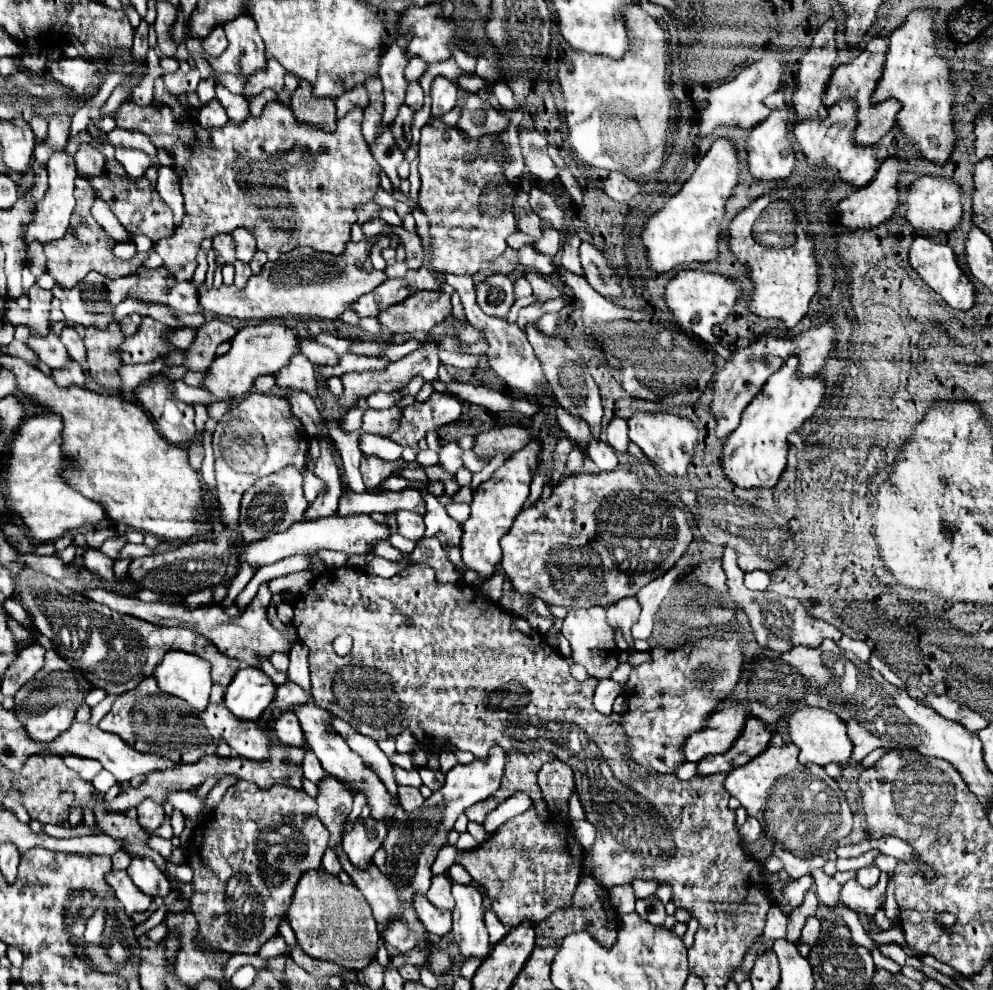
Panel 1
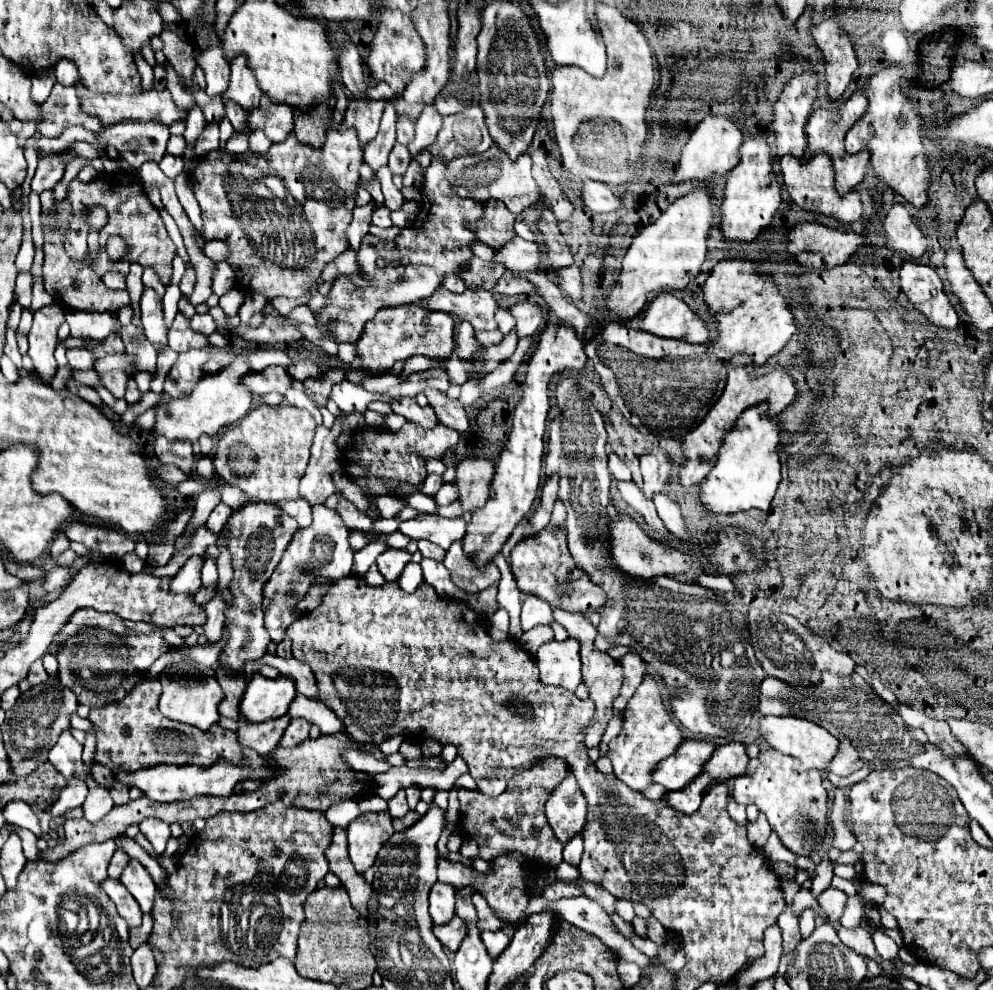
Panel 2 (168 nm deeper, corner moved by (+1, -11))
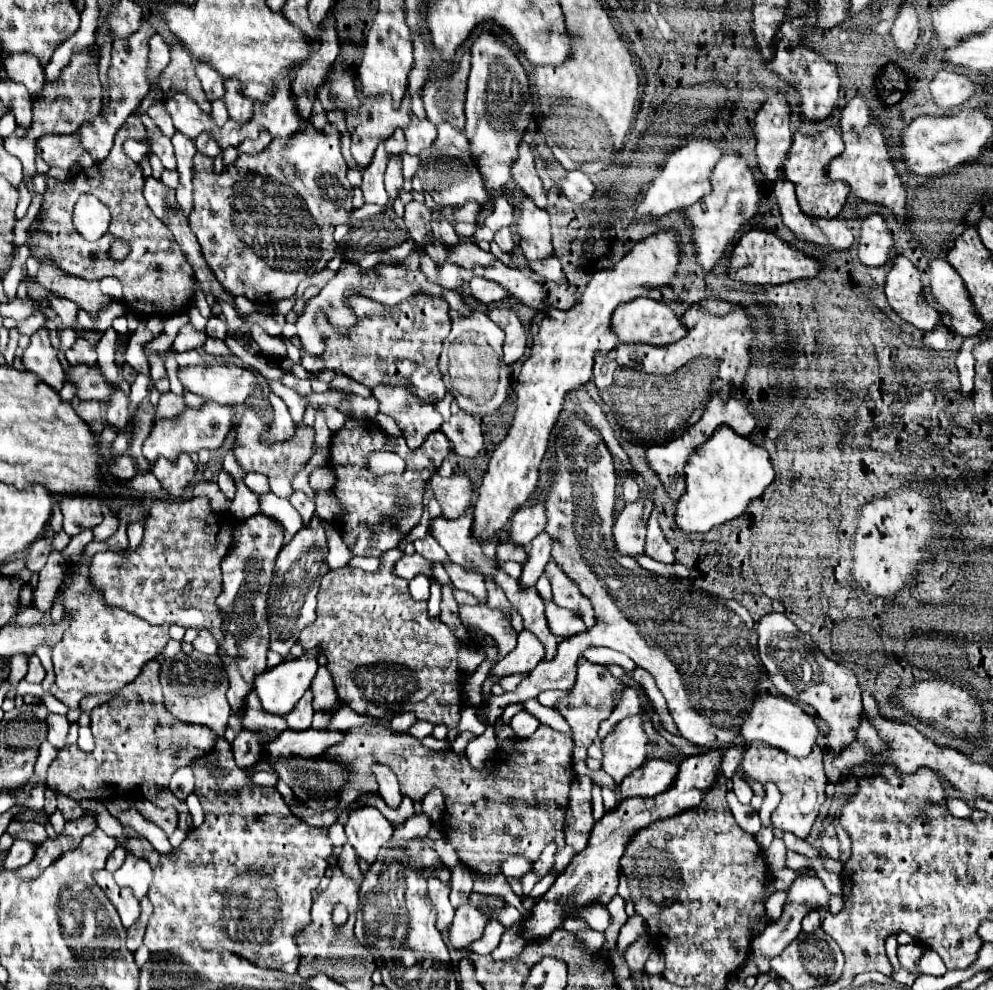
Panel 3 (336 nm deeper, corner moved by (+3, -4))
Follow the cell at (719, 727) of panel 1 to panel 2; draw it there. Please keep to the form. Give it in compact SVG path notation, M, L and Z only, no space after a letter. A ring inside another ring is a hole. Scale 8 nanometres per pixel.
M702 740L682 742L680 748L662 760L652 772L652 782L664 786L666 790L680 790L684 784L690 784L704 766L704 760L712 754L712 744Z

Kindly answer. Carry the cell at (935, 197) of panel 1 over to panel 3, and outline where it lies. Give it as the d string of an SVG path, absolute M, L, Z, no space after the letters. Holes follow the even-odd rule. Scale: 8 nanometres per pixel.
M880 213L868 215L860 229L858 257L864 265L876 267L888 259L890 249L894 247L892 231L886 227L886 219Z

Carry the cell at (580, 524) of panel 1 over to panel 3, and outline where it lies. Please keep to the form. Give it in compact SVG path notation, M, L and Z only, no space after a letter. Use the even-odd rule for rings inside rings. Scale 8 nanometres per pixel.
M502 541L502 543L498 543L498 547L496 547L496 559L498 559L498 561L524 563L524 561L528 559L528 555L526 555L526 551L524 551L520 545L516 545L516 543L512 543L512 541Z

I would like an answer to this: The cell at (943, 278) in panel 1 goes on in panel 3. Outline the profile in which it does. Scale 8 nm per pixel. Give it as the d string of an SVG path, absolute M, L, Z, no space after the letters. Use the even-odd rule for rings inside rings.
M898 255L886 277L886 297L902 319L930 331L942 321L942 315L926 301L920 277L920 269L910 259Z

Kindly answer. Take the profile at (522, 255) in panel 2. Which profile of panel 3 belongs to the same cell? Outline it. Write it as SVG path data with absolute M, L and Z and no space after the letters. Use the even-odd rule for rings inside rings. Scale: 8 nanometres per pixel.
M460 241L458 245L448 247L448 261L454 265L460 265L468 271L474 271L476 267L486 267L488 263L496 261L498 257L492 251L480 249L476 243L464 243Z

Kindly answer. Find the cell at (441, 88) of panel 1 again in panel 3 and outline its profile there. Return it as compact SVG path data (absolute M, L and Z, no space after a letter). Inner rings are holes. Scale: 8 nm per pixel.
M412 115L412 123L404 129L404 133L406 133L406 141L408 141L406 153L420 155L420 151L424 151L432 145L432 141L436 137L436 127L428 119L418 119L416 115Z

